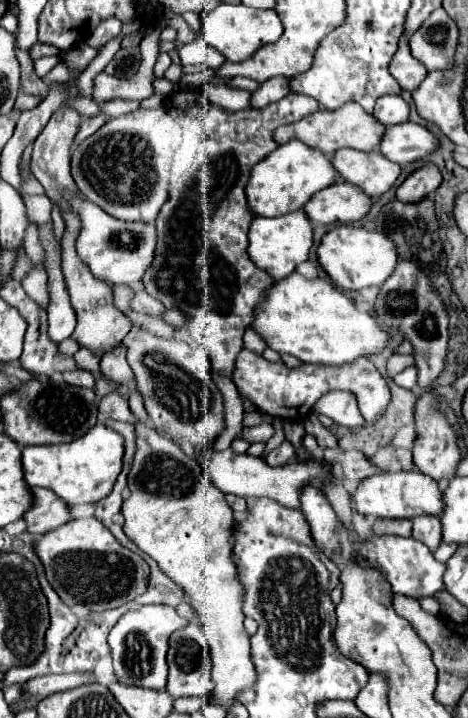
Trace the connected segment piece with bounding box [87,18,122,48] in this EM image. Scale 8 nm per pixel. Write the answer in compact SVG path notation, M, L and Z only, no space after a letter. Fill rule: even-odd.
M106 18L98 24L98 28L93 31L87 42L95 42L95 48L100 48L120 34L120 26L122 22L118 18Z

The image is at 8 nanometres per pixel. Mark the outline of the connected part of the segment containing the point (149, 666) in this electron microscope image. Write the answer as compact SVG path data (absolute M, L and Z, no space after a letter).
M142 606L138 610L126 612L108 636L114 658L114 674L120 684L140 686L150 690L164 690L168 678L166 666L166 642L176 628L186 626L188 622L176 614L172 606Z

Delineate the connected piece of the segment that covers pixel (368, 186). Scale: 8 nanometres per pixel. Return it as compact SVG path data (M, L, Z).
M340 148L340 152L334 154L332 164L342 180L364 188L374 200L388 192L400 176L400 164L384 158L378 150L360 152L354 148Z

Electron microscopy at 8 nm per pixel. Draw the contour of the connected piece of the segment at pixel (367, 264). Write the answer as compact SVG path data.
M336 226L322 238L318 246L318 262L338 288L360 290L366 286L382 286L396 268L398 252L396 244L380 232L354 226Z

